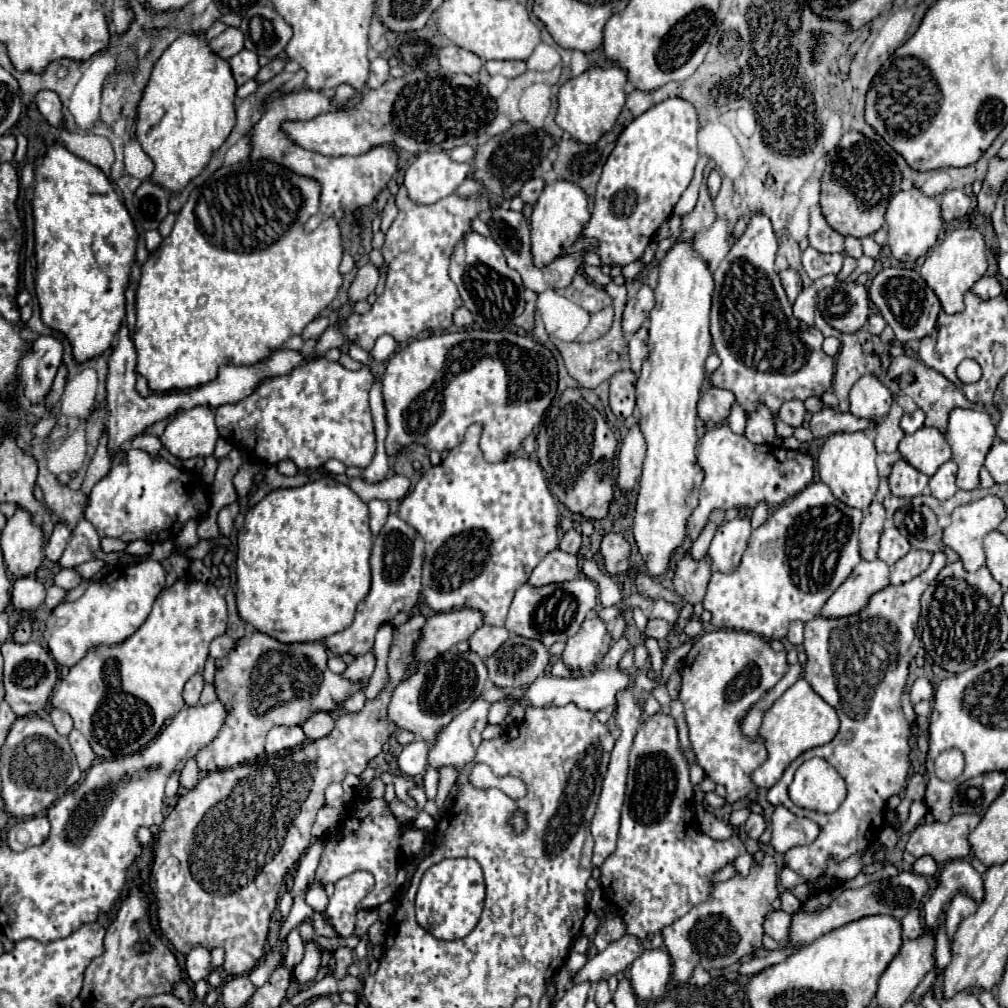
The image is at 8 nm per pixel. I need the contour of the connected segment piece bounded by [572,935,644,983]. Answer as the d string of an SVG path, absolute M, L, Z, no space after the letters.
M624 935L618 941L612 941L604 951L592 955L586 965L572 977L572 983L598 983L600 979L608 979L632 965L636 957L640 957L642 941L634 935Z

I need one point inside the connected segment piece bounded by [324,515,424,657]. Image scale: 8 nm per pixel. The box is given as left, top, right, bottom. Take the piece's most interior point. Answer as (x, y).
(398, 553)

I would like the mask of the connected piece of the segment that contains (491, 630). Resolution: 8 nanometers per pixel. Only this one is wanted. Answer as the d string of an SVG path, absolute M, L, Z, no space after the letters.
M482 625L470 635L470 649L476 651L480 657L490 657L504 641L508 639L506 627L494 627L494 625Z

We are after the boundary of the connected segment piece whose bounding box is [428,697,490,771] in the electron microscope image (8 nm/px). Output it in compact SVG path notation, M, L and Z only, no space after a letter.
M480 697L466 711L458 713L446 727L442 727L428 751L428 767L440 769L450 765L462 771L462 767L474 759L478 749L476 745L482 741L480 733L486 727L488 707L490 703Z

